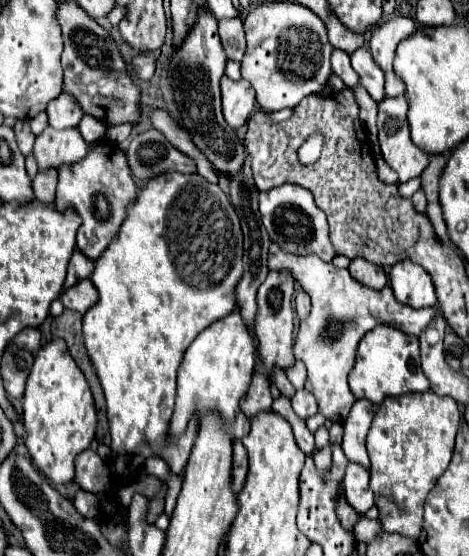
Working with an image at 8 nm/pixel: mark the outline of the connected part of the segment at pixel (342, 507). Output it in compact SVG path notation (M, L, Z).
M339 491L337 499L335 499L335 511L337 511L337 517L339 517L341 525L345 527L345 531L349 531L353 535L353 529L355 529L357 521L361 519L361 515L357 511L353 511L353 507L347 503L343 491Z

